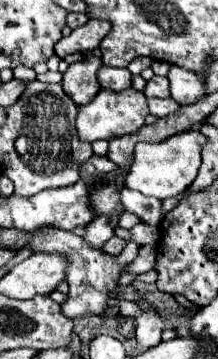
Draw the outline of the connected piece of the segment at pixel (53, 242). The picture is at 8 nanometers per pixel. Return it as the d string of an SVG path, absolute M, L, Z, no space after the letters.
M57 228L49 234L37 234L29 244L35 248L35 252L53 250L53 252L67 254L69 268L67 268L65 280L69 282L69 294L67 294L67 300L61 304L61 312L73 320L83 318L83 316L103 316L111 310L109 300L121 292L119 276L121 276L125 264L135 260L137 250L139 250L139 246L135 242L129 242L127 248L119 256L109 256L109 254L101 252L99 248L87 244L81 236L77 236L69 230L57 230Z

